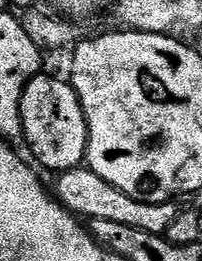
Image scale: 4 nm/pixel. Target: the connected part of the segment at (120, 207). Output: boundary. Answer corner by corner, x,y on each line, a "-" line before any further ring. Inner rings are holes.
89,166
74,167
71,171
63,171
57,176
58,192
56,198
71,215
89,221
101,217
104,221
117,221
120,225
129,225
131,229
144,229
144,233
165,236
168,225
176,221
180,207
177,202
145,203
136,197
128,197
120,189
116,189
104,177
100,177

